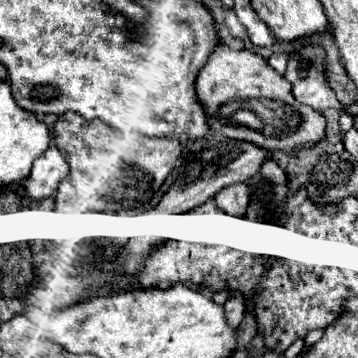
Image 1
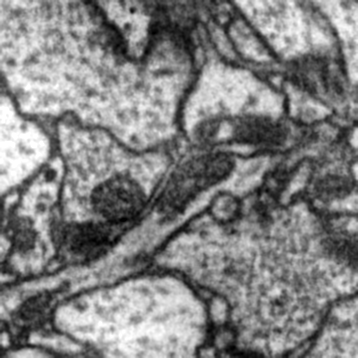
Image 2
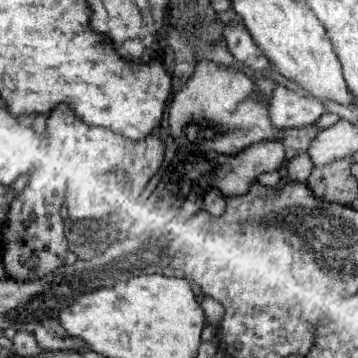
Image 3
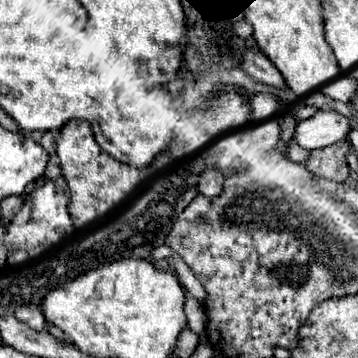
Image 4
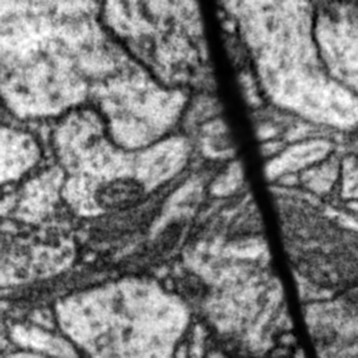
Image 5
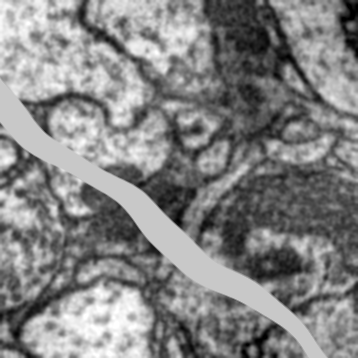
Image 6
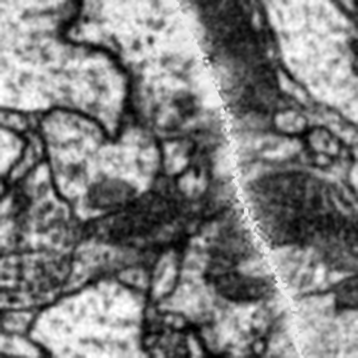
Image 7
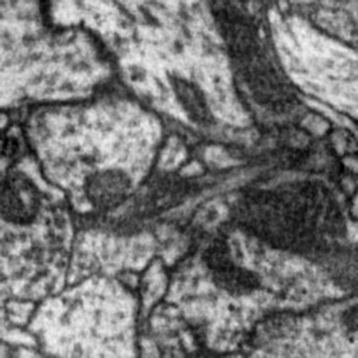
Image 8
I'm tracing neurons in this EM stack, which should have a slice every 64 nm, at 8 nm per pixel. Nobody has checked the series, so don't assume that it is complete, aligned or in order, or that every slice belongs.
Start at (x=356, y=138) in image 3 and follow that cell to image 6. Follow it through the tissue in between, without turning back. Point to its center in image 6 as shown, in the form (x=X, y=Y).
(x=277, y=150)

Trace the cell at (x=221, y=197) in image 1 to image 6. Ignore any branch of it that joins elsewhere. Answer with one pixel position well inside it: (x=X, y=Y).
(x=213, y=161)

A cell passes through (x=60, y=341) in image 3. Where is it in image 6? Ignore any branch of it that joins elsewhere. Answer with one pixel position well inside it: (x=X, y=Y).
(x=5, y=333)

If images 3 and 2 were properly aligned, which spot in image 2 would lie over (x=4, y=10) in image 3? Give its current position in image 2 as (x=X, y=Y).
(x=5, y=11)

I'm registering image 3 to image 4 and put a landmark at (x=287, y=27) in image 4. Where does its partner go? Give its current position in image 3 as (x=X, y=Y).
(x=279, y=16)

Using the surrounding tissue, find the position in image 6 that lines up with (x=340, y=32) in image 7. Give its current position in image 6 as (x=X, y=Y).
(x=351, y=32)

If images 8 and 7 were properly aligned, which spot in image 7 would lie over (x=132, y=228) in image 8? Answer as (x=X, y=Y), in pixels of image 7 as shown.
(x=140, y=228)

